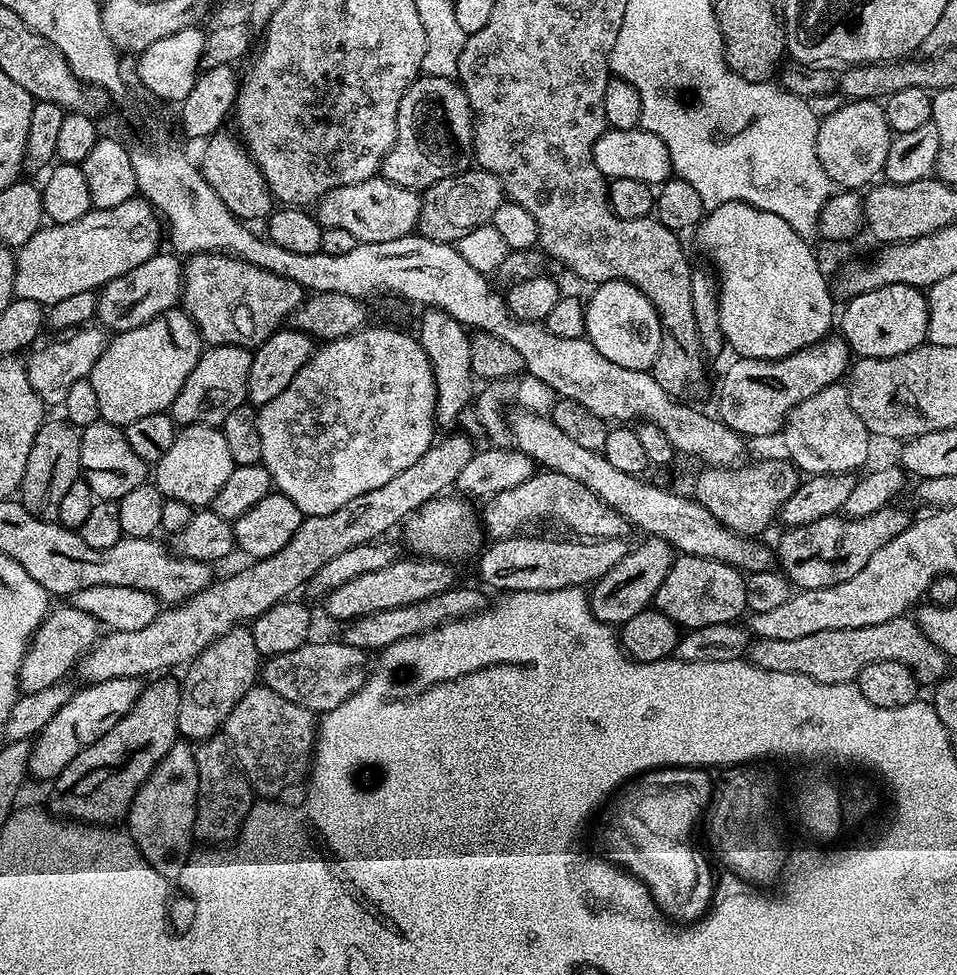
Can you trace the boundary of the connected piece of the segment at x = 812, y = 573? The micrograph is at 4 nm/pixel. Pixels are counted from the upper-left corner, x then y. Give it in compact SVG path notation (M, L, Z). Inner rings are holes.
M887 506L868 517L856 519L849 519L844 514L826 516L801 528L787 529L780 540L780 552L778 548L779 567L800 590L838 586L838 582L854 578L854 574L858 574L858 570L862 570L862 566L866 566L866 562L870 562L886 542L898 538L898 534L908 528L910 516L894 507Z

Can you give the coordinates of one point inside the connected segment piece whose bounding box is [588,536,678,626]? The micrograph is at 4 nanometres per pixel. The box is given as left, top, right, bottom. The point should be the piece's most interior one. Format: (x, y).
(632, 586)

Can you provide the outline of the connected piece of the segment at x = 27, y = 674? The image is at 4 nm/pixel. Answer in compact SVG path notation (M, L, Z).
M71 606L65 608L53 607L40 623L40 628L24 656L20 667L21 693L33 692L34 690L46 690L46 686L54 686L65 679L68 671L79 665L80 659L94 647L101 635L101 625L88 613L83 613Z

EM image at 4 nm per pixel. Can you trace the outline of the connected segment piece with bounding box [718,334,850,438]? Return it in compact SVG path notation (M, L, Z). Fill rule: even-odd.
M829 334L817 344L798 350L781 360L755 360L754 358L736 358L733 364L724 372L720 380L720 412L719 419L724 421L745 438L751 436L772 436L781 431L790 410L798 406L798 402L806 402L818 390L826 390L826 386L843 381L850 368L850 349L843 335Z

